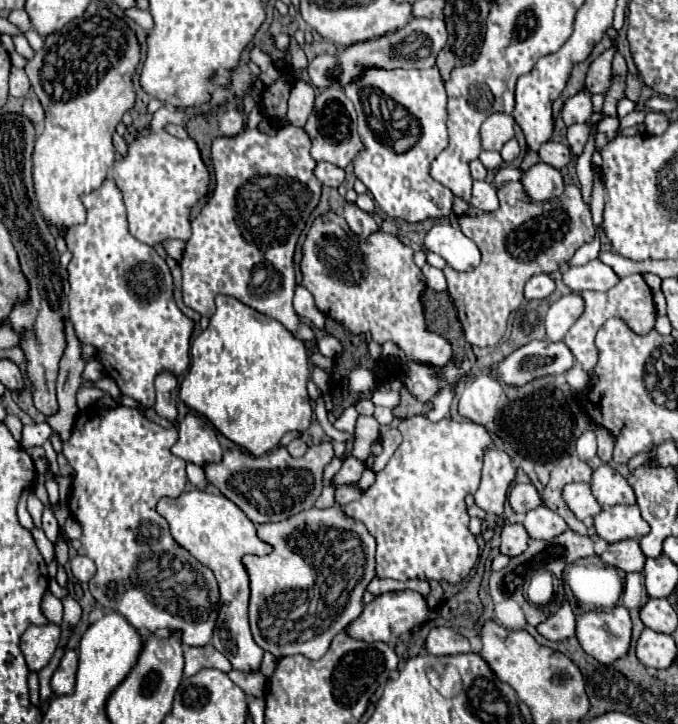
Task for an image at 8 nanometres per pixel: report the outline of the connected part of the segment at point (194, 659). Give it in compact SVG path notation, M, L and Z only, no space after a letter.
M212 645L204 647L184 647L184 677L192 677L204 667L214 667L224 673L232 671L232 665L228 665L228 659L216 651Z

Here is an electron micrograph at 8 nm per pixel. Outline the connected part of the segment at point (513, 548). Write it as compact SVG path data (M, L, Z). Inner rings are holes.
M516 523L516 525L504 525L502 527L502 545L500 545L500 553L508 555L508 557L516 557L520 553L524 553L524 549L528 547L528 531L524 529L524 525Z

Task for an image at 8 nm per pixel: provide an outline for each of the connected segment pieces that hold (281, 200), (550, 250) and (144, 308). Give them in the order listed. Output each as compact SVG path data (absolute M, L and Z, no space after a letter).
M296 125L282 127L274 135L260 133L258 129L246 129L246 131L242 131L242 133L234 135L234 137L216 137L214 139L214 143L212 143L212 167L214 167L214 175L216 175L216 187L214 187L214 193L208 199L208 203L202 207L200 215L192 221L192 237L188 239L186 253L184 253L182 261L180 261L180 267L182 267L182 295L184 295L184 305L186 307L190 307L196 313L206 315L206 317L210 317L214 313L214 299L216 299L216 295L224 293L224 295L236 297L244 305L248 305L248 307L252 307L252 309L256 309L256 311L260 311L260 313L264 313L264 315L280 321L296 339L300 339L306 345L306 349L308 349L308 361L312 365L324 369L326 373L332 373L334 371L334 361L330 357L324 357L320 351L316 351L316 343L314 343L316 335L314 335L314 329L310 325L302 323L300 317L296 315L294 307L292 307L292 297L294 297L294 289L296 289L296 277L294 277L294 249L296 249L296 241L298 241L298 237L300 237L300 233L302 233L302 229L304 229L310 213L316 209L316 205L320 201L320 193L322 193L322 185L320 185L320 181L316 181L316 175L314 175L316 161L310 155L310 145L312 145L312 141L310 141L306 129L296 127Z
M510 181L498 189L498 199L498 211L458 219L462 233L470 235L482 253L478 269L458 273L449 265L444 267L448 293L458 311L466 341L476 347L494 347L502 339L508 315L522 303L524 285L532 275L558 271L596 233L590 209L584 205L576 185L568 185L558 199L536 203L524 193L520 181Z
M112 177L90 195L80 197L86 207L86 221L72 225L66 233L68 249L72 251L72 261L68 263L70 281L70 321L82 343L90 343L98 351L106 373L118 383L124 395L134 397L146 407L154 405L154 377L160 371L172 371L174 375L184 375L190 365L190 335L194 321L188 319L172 297L172 275L166 261L142 241L136 241L128 231L126 209L120 197L120 189Z

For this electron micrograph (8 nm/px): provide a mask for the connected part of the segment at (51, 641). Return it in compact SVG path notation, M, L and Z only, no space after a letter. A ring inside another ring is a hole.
M54 623L36 627L30 625L20 641L20 649L24 653L24 659L28 663L28 669L38 673L42 667L48 665L48 661L52 659L56 645L60 641L60 627Z

